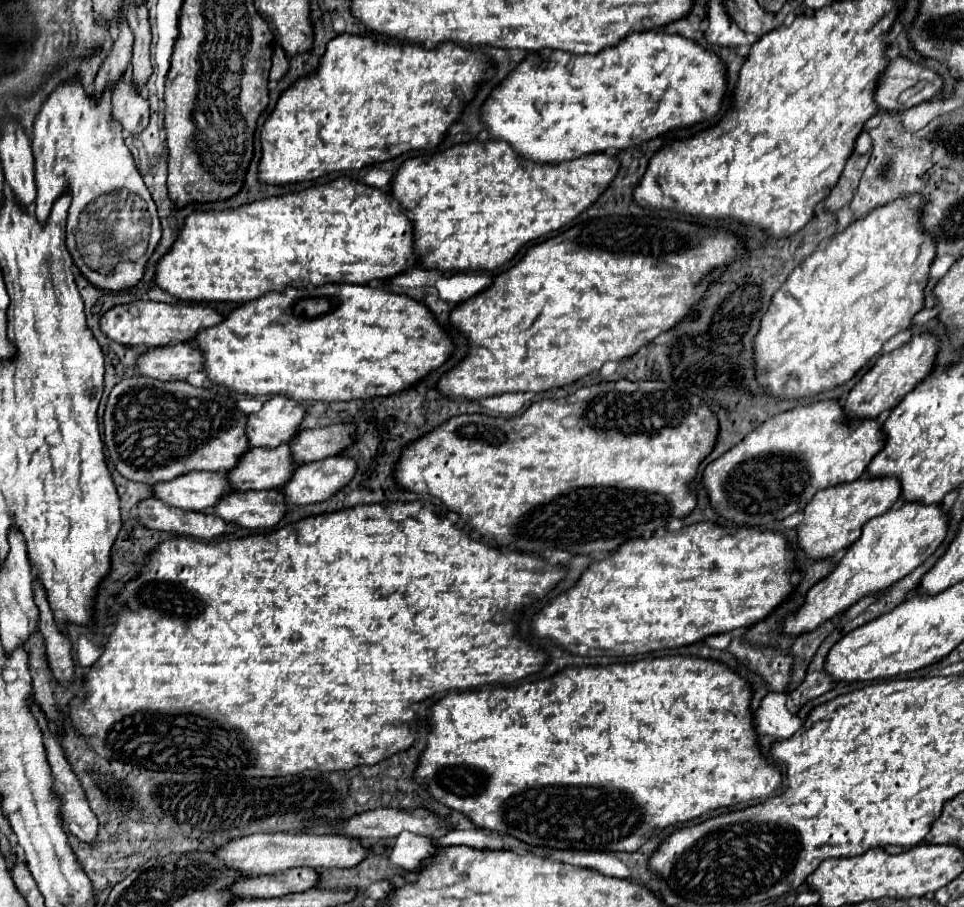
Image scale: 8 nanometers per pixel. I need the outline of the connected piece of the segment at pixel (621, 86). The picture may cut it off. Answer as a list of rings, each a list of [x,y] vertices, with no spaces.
[[[661,30],[635,32],[617,46],[595,56],[575,56],[559,50],[529,54],[521,66],[493,90],[483,104],[481,120],[495,138],[509,142],[521,156],[541,164],[559,164],[585,154],[625,150],[663,136],[669,130],[683,130],[711,122],[719,114],[727,92],[725,72],[719,56],[693,40]]]

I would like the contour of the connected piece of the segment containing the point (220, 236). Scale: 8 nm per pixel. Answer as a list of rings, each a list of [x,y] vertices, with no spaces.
[[[341,176],[333,182],[327,184],[319,184],[319,186],[311,186],[307,190],[301,192],[293,192],[293,194],[283,194],[277,198],[265,198],[265,200],[257,200],[251,204],[245,204],[241,208],[235,210],[225,210],[225,212],[215,212],[215,210],[207,210],[207,212],[193,212],[187,220],[185,226],[177,238],[177,242],[173,244],[173,248],[169,250],[169,254],[165,258],[161,258],[161,262],[157,264],[157,286],[165,292],[169,292],[171,296],[179,298],[179,300],[191,300],[191,302],[235,302],[235,304],[245,304],[251,300],[257,300],[261,296],[265,296],[267,292],[283,292],[287,286],[293,288],[303,288],[307,284],[313,286],[323,286],[323,284],[335,284],[335,282],[345,282],[345,284],[369,284],[373,280],[389,280],[401,272],[407,272],[411,268],[415,268],[417,264],[417,256],[413,250],[413,222],[407,214],[407,210],[391,196],[391,192],[387,190],[379,190],[379,188],[371,188],[363,182],[355,182],[347,176]]]

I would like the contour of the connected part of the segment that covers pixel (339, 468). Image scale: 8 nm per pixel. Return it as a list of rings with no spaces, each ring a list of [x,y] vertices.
[[[349,456],[325,458],[319,462],[301,464],[291,482],[283,488],[287,504],[317,504],[331,498],[337,490],[347,486],[355,476],[357,462]]]

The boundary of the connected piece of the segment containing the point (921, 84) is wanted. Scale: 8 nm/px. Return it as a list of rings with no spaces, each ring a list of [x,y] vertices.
[[[899,56],[899,58],[889,62],[887,70],[879,78],[875,102],[887,112],[901,112],[901,110],[915,108],[915,106],[919,106],[923,102],[929,102],[929,100],[939,100],[941,98],[941,90],[943,90],[941,76],[937,76],[933,70],[929,70],[929,68],[925,68],[921,64],[911,62],[909,58]]]

